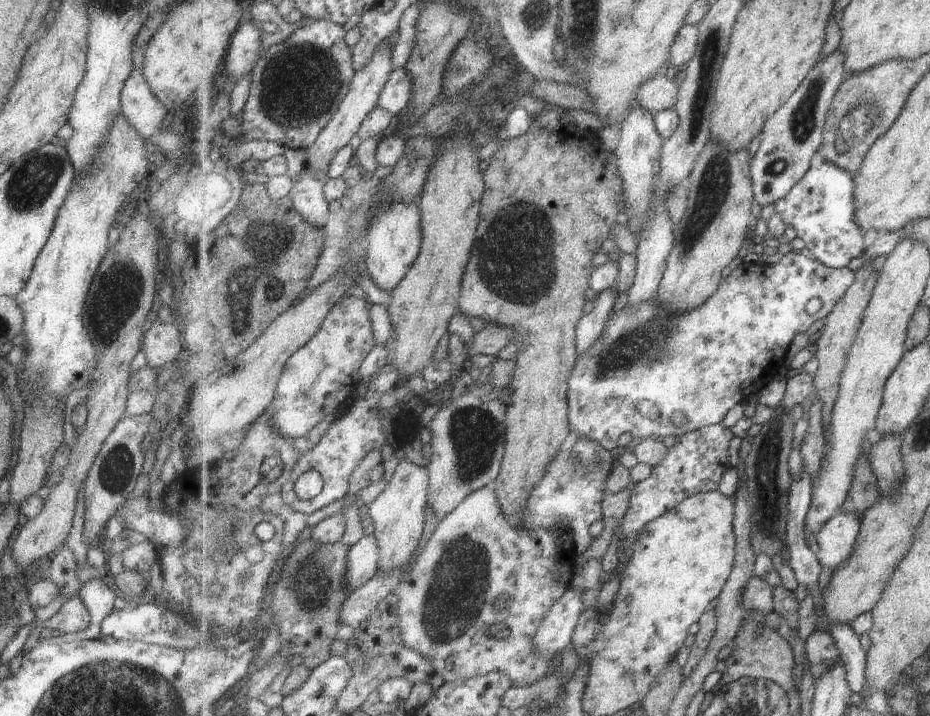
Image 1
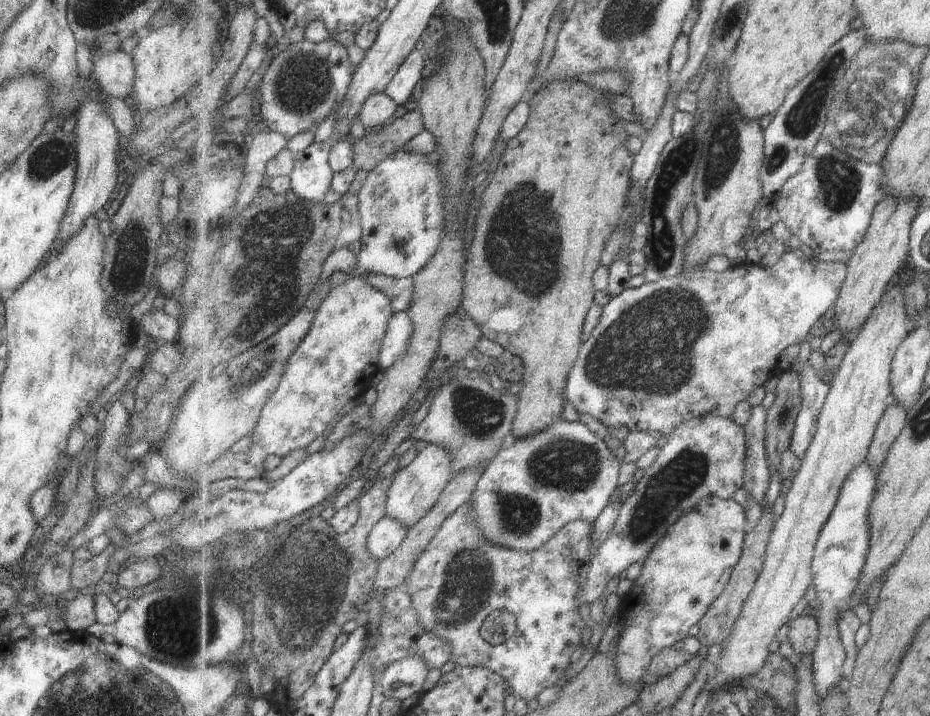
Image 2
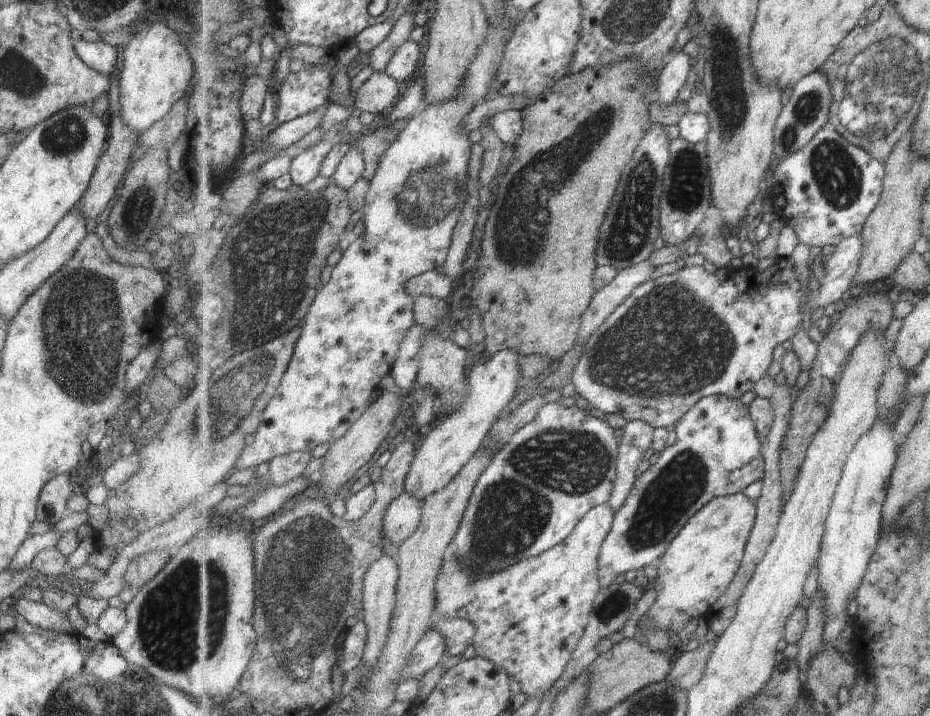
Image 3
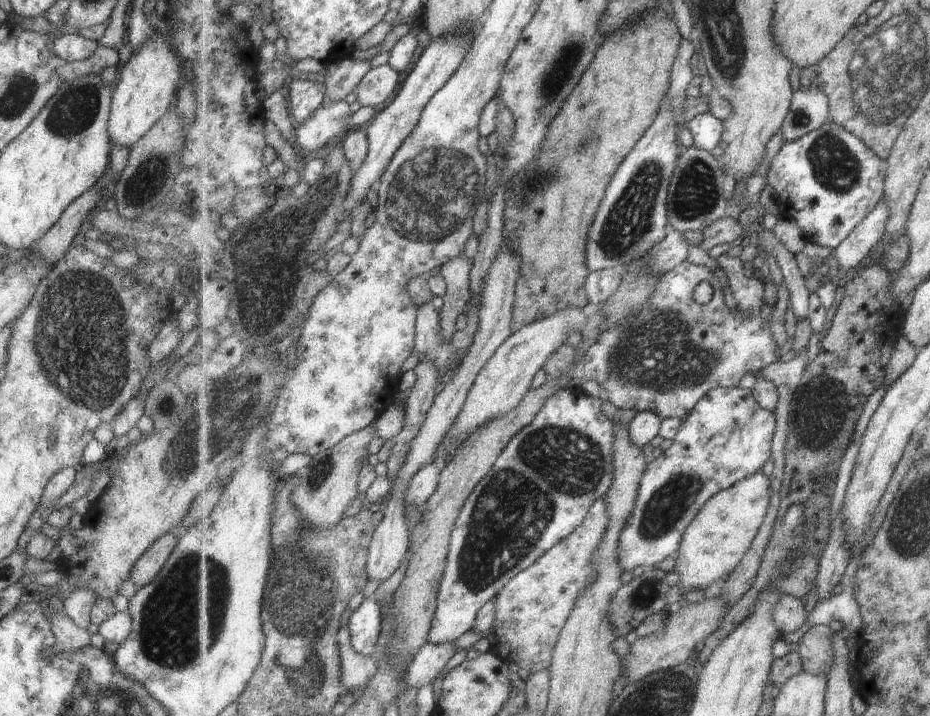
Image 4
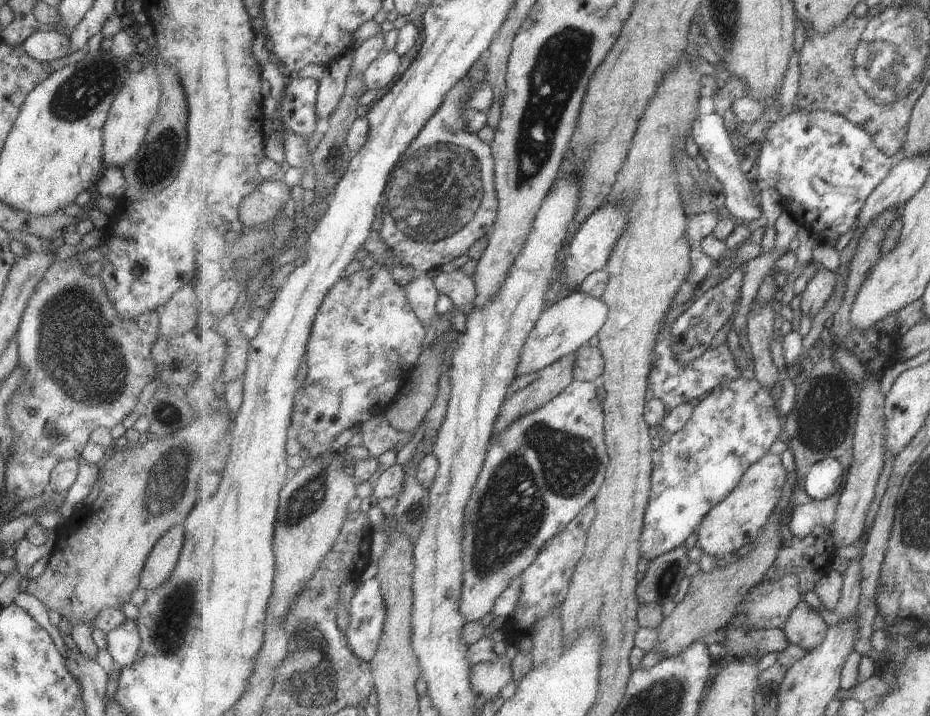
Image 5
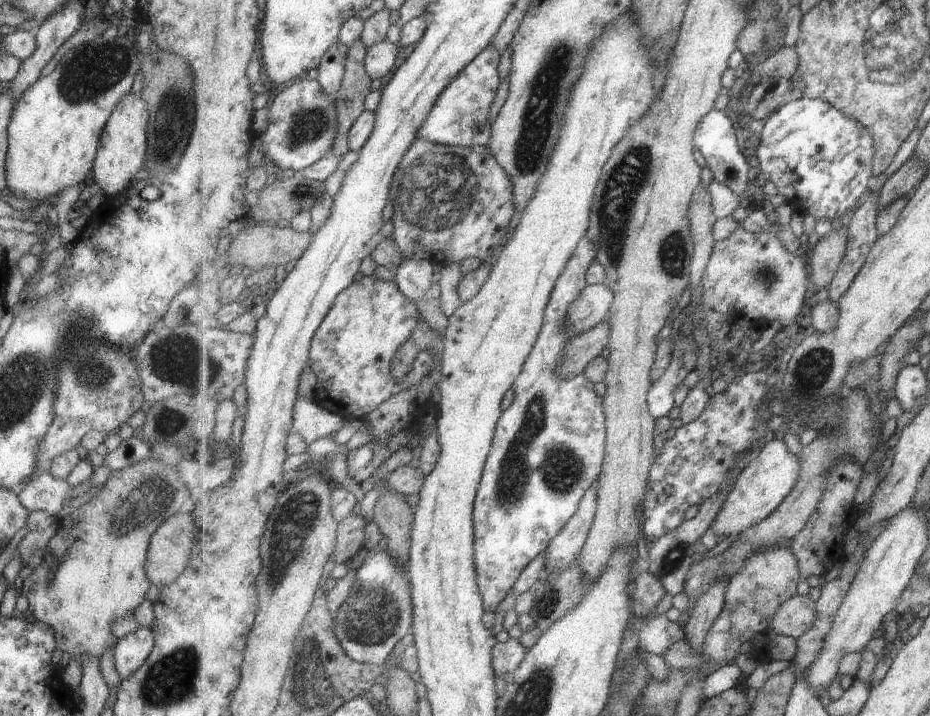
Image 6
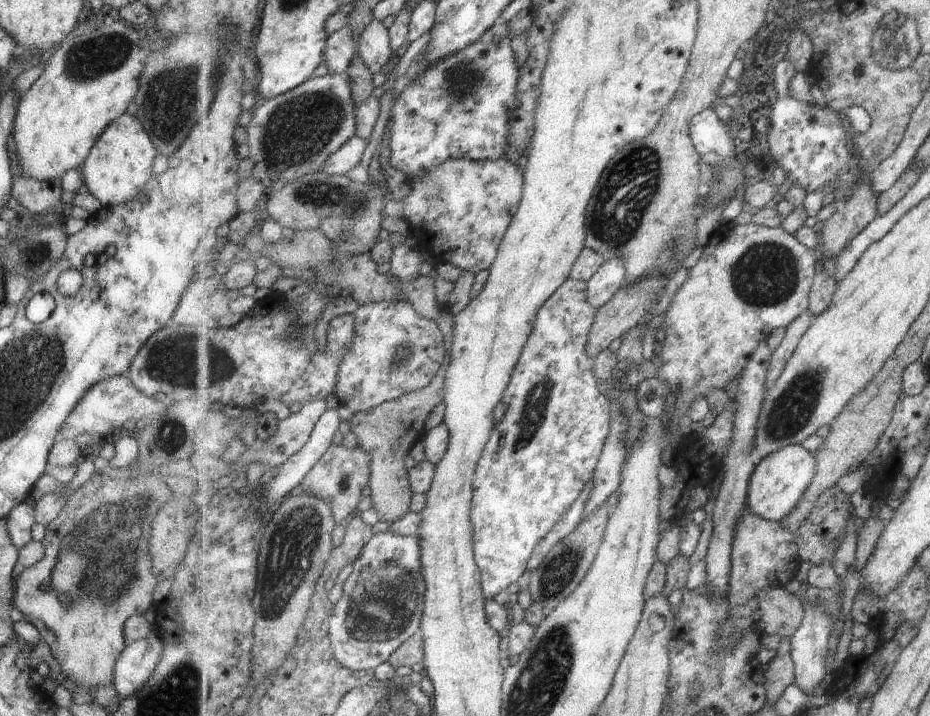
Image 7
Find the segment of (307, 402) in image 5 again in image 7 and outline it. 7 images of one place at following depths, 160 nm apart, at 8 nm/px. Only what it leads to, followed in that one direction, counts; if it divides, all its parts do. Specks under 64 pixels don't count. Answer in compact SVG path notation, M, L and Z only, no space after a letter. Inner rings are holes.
M352 295L348 297L339 296L332 304L325 309L324 316L317 320L313 329L313 337L317 352L324 352L329 346L329 326L333 324L333 318L341 314L351 314L354 322L354 337L349 350L340 362L337 375L335 395L339 405L348 406L353 413L368 411L387 401L395 401L406 394L421 390L431 385L437 377L443 362L448 359L449 348L446 346L445 338L437 322L422 317L409 301L388 301L368 302L363 304ZM407 347L411 353L406 361L399 361L395 364L395 352L399 348Z

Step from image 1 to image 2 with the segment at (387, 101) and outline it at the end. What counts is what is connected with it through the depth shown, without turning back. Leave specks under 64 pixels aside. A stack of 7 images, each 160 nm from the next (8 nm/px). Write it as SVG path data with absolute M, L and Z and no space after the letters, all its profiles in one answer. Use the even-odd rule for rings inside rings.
M414 50L405 59L397 74L393 77L391 84L384 90L387 96L398 105L408 107L412 100L411 94L415 92L417 84L423 79L423 68L425 68L425 58L422 50Z

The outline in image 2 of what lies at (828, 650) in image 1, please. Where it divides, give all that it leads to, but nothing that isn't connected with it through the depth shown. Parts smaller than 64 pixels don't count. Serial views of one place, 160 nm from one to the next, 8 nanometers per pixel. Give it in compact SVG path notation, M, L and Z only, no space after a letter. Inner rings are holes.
M803 612L789 622L787 641L791 648L800 655L812 655L820 639L818 620L811 614Z

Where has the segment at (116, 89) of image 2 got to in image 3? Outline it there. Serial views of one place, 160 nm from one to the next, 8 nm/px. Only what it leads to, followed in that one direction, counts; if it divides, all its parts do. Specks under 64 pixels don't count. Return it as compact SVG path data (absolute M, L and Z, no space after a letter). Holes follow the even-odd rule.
M80 39L77 42L73 42L72 47L81 62L84 62L91 70L105 75L107 78L118 65L120 49L103 41L88 42Z

